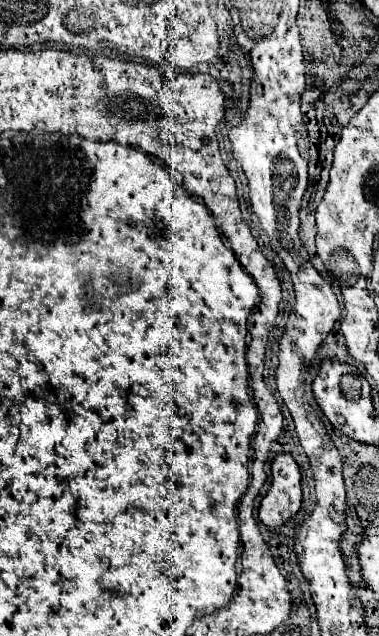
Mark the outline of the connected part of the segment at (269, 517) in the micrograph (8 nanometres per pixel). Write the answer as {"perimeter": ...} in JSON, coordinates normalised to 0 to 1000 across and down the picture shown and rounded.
{"perimeter":[[[763,712],[715,725],[715,766],[683,794],[683,816],[704,832],[736,832],[794,797],[794,744]]]}

